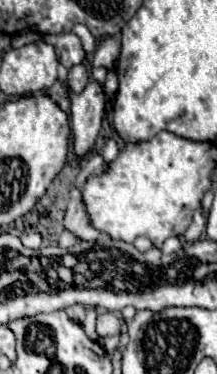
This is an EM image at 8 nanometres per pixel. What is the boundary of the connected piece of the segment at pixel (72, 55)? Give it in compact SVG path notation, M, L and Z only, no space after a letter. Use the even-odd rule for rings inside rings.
M61 33L61 35L45 35L47 43L53 43L63 67L73 67L85 59L85 51L81 39L75 33Z

